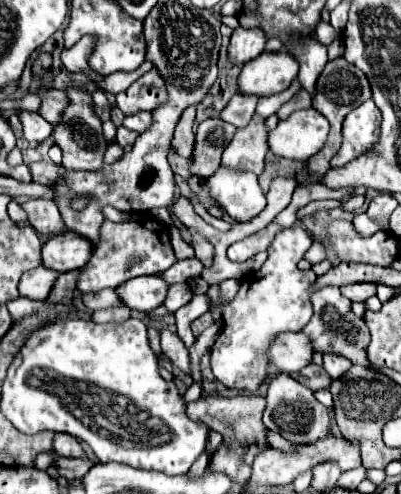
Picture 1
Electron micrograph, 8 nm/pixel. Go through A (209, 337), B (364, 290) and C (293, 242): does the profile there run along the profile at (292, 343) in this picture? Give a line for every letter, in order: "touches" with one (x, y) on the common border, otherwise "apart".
A: apart
B: apart
C: touches (275, 336)

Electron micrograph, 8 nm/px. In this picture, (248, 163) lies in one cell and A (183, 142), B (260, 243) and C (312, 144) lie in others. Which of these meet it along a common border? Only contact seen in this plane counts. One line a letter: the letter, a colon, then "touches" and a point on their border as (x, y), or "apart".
A: apart
B: apart
C: touches (267, 143)

